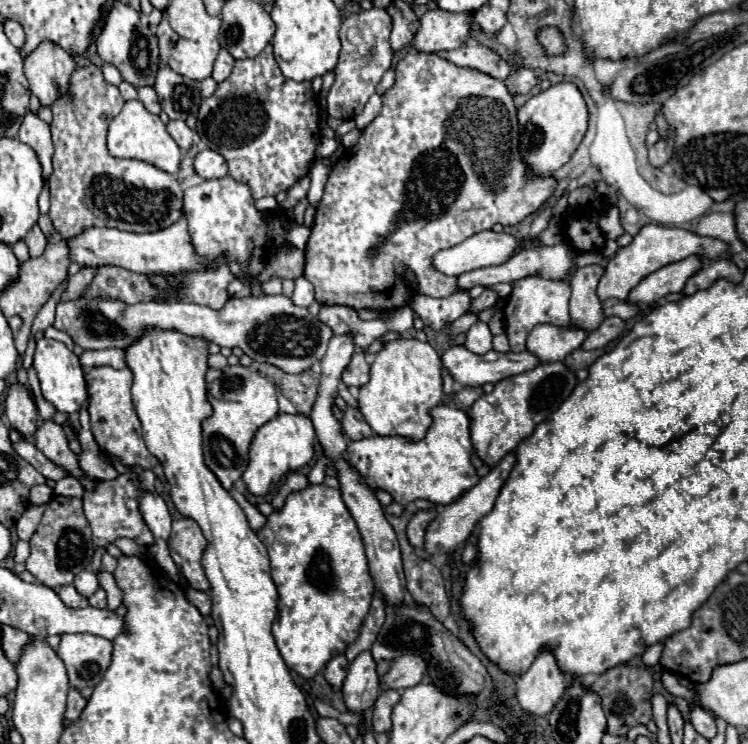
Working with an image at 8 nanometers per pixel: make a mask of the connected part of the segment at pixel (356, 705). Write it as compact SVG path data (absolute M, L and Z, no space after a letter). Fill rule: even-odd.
M362 651L348 667L348 675L342 687L342 695L348 711L366 711L380 695L380 679L376 675L376 661L370 651Z

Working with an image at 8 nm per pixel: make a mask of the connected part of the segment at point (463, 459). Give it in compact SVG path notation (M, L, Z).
M438 405L430 415L432 425L426 437L418 443L412 443L404 437L374 435L368 439L352 441L346 451L346 459L358 469L358 473L372 489L380 487L388 491L394 501L404 507L416 499L448 505L480 481L476 467L472 465L474 447L470 441L468 413L456 407Z

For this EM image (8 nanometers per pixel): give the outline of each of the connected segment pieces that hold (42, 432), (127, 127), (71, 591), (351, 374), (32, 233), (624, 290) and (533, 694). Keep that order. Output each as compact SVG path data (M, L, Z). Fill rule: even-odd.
M44 421L40 425L40 429L34 435L34 445L58 467L62 467L68 475L80 479L82 487L86 491L94 491L98 481L90 479L78 463L78 455L72 453L72 449L68 447L68 437L66 431L62 429L62 425L54 423L54 421Z
M128 101L120 115L112 119L108 127L108 151L116 159L140 159L170 175L178 175L180 161L184 157L184 153L180 151L180 147L176 147L160 117L146 111L140 101Z
M66 585L66 587L60 587L58 591L58 597L62 599L62 603L66 607L72 607L72 609L78 609L78 607L88 607L88 599L82 597L72 585Z
M358 349L354 355L352 355L352 361L350 365L346 367L344 375L342 375L342 381L350 387L350 385L356 385L356 387L362 387L368 383L368 375L370 375L370 365L368 365L368 359L364 357L364 353Z
M34 225L28 231L28 235L24 237L24 243L28 245L32 257L40 257L44 253L44 249L46 249L46 237L44 237L44 233L42 233L42 229L38 225Z
M656 223L644 225L640 229L640 233L634 237L634 241L628 247L622 247L610 259L610 263L604 271L604 277L600 279L600 285L598 285L598 297L602 301L612 299L612 297L624 301L628 297L630 289L634 289L644 277L648 277L650 273L658 271L660 267L664 267L668 263L682 261L690 255L698 255L702 261L712 261L712 259L726 255L728 251L730 251L730 247L722 239L702 237L702 235L696 235L696 233L680 229L680 227L666 227L666 225L656 225Z
M542 651L530 669L516 679L516 685L520 707L534 717L548 715L566 689L564 675L550 651Z

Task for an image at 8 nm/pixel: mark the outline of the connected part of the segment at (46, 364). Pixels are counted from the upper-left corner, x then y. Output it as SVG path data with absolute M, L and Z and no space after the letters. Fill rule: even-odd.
M42 337L38 343L36 343L36 353L34 353L34 369L38 373L38 379L40 379L40 389L42 389L42 397L46 401L50 401L56 411L62 411L62 413L74 413L78 411L88 393L86 393L86 383L84 383L84 373L82 373L82 367L80 367L80 361L78 357L60 341L52 341L52 339L46 339Z

